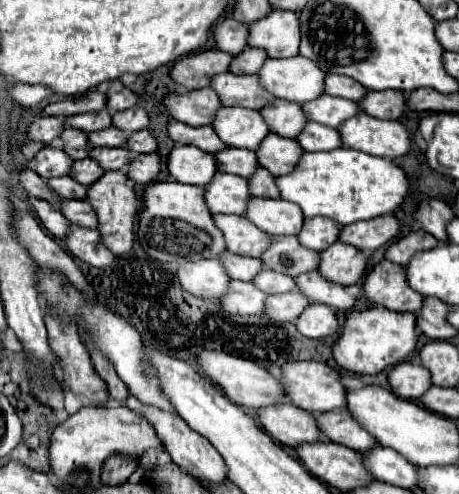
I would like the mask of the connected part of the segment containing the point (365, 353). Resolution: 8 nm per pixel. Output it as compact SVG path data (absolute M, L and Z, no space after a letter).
M373 306L363 312L351 312L337 344L333 358L345 370L357 374L379 374L385 368L405 362L417 348L417 318L411 312L393 312L383 306Z

